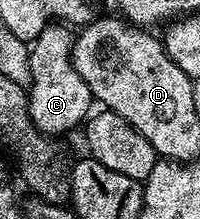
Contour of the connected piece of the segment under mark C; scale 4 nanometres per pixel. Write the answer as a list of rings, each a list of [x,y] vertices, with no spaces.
[[[55,22],[44,26],[34,40],[29,41],[30,83],[28,95],[32,122],[43,136],[61,137],[61,132],[70,132],[91,115],[92,97],[88,82],[80,78],[76,66],[70,61],[75,33],[65,23]]]

